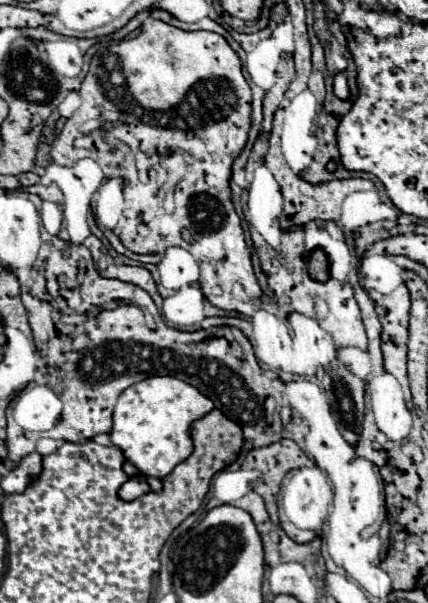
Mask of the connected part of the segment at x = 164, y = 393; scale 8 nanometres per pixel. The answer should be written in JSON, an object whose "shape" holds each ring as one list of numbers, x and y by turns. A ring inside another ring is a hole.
{"shape":[[173,376,145,378,121,394,113,412,111,440,123,450,125,458,141,470,141,476,133,476,121,486,119,494,123,500,135,500,149,492,145,476,167,476,193,452,189,426,193,420,203,418,209,410,213,410,213,402,209,402,209,398,205,398,197,388]]}

